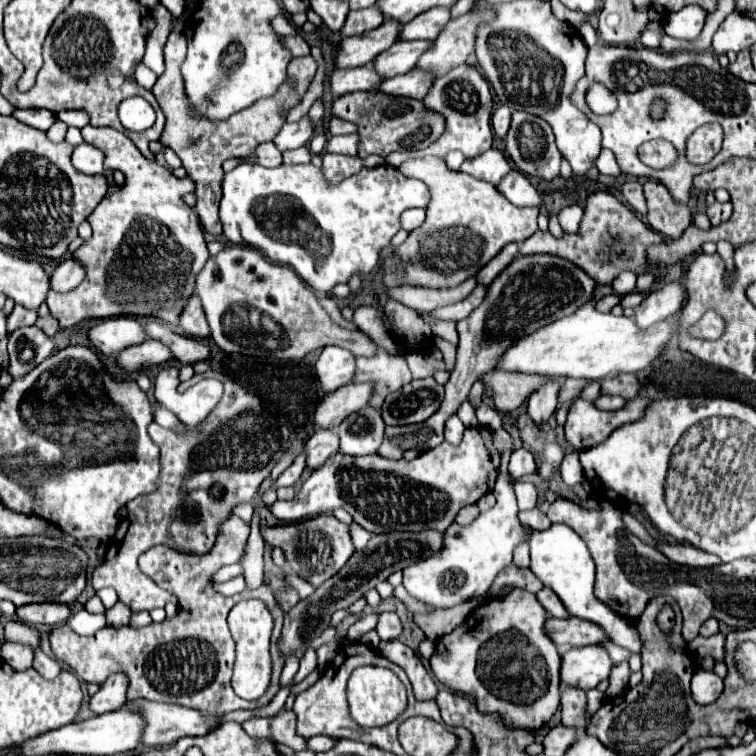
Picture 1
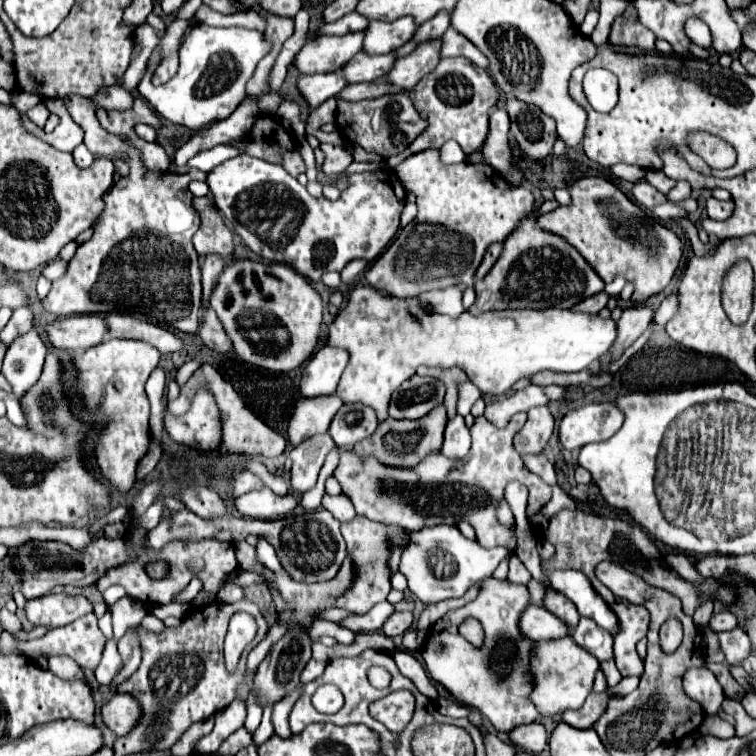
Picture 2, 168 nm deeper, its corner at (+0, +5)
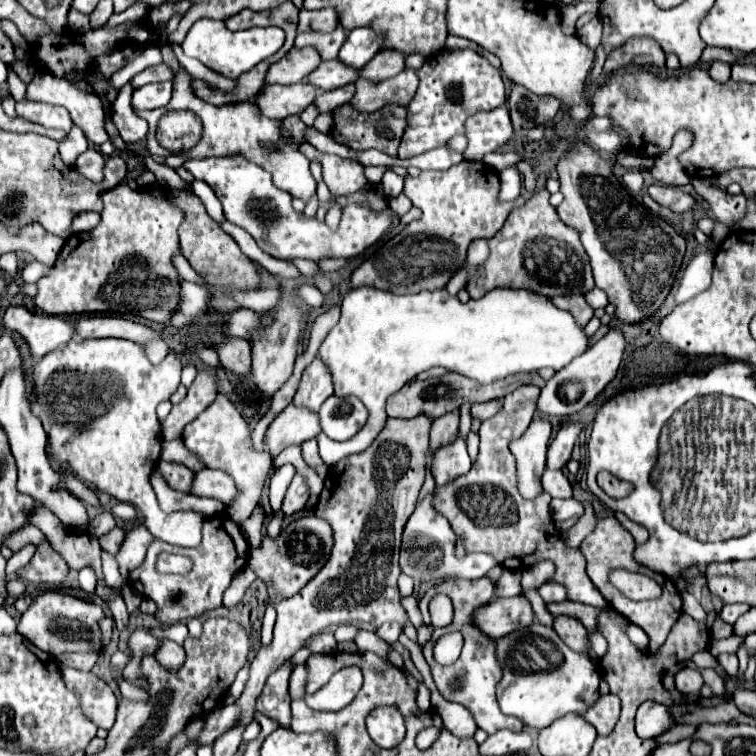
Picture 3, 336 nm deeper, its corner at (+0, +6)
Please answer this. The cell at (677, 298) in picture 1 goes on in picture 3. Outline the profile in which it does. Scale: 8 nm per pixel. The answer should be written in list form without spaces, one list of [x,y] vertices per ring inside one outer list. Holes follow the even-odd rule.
[[[609,328],[609,332],[599,342],[595,342],[585,354],[577,356],[577,360],[573,360],[569,368],[563,368],[547,382],[547,386],[541,390],[541,396],[537,400],[537,410],[543,416],[557,416],[557,418],[565,418],[583,410],[615,378],[625,346],[627,340],[621,328]]]

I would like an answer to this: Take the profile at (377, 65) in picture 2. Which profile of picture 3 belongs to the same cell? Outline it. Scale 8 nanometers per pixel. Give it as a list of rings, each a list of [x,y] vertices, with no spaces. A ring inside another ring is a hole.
[[[329,60],[323,62],[321,68],[317,68],[317,72],[313,72],[313,76],[307,76],[305,82],[307,84],[317,84],[317,88],[323,90],[335,90],[347,84],[357,82],[359,78],[359,70],[353,66],[343,64],[341,60]]]

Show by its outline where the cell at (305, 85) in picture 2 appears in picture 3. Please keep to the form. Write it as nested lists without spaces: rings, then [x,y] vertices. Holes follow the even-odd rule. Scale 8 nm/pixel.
[[[305,82],[293,86],[273,84],[269,88],[263,88],[257,106],[265,112],[265,116],[283,120],[285,116],[301,114],[307,106],[315,102],[315,98],[317,98],[317,88]]]

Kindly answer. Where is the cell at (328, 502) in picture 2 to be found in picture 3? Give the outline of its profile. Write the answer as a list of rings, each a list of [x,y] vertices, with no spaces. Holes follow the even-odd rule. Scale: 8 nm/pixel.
[[[297,472],[295,478],[293,478],[293,482],[291,482],[291,486],[289,486],[289,490],[287,490],[287,494],[285,494],[285,500],[283,500],[283,512],[285,512],[285,516],[291,516],[291,514],[303,510],[307,498],[309,498],[307,478],[301,472]]]

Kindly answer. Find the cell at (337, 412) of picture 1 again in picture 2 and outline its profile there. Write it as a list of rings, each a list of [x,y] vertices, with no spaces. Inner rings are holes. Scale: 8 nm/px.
[[[337,395],[297,399],[297,403],[293,407],[293,415],[287,425],[289,443],[293,447],[297,447],[301,441],[305,441],[317,433],[325,433],[341,405],[343,405],[343,401]]]

